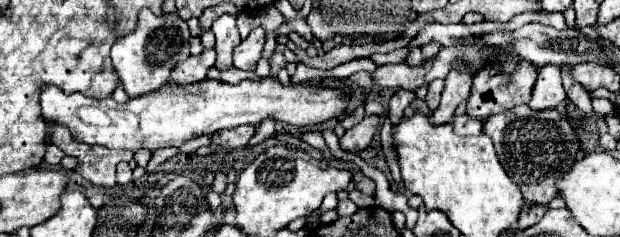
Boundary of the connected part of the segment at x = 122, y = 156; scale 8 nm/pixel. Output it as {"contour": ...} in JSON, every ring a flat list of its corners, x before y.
{"contour":[[59,125,51,127,49,141,55,143,59,149,65,151,65,155,73,155,79,159,77,173,81,173,87,181,101,187,113,187,115,181,115,167,119,161,131,161,133,153,129,151,115,151,101,145,85,145,77,143,73,135,67,129,61,129]]}

